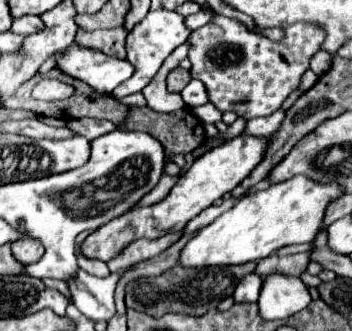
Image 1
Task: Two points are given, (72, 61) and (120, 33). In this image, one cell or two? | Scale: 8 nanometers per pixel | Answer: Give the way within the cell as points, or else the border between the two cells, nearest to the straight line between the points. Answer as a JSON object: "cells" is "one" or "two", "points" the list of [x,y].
{"cells":"two","points":[[74,43],[80,44],[81,46],[86,46],[87,48],[98,49],[98,51],[103,51],[105,54],[117,58],[126,59]]}

